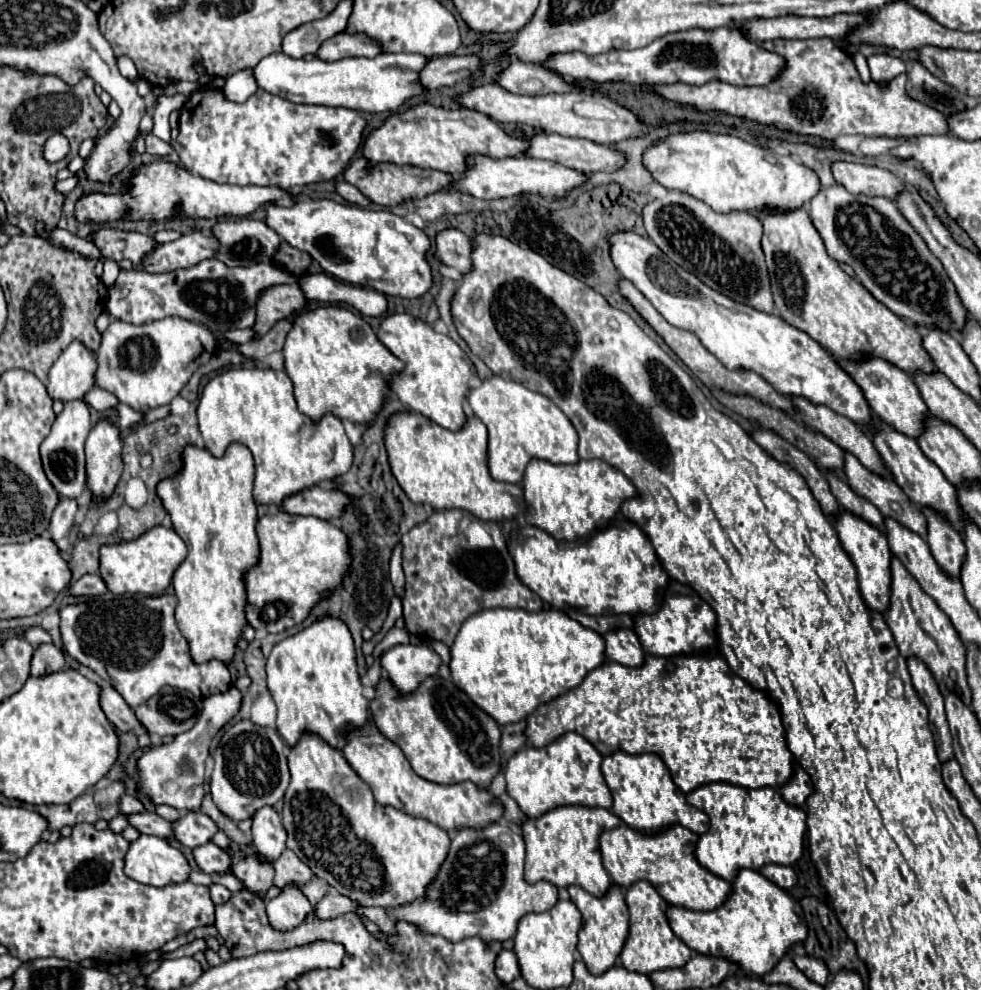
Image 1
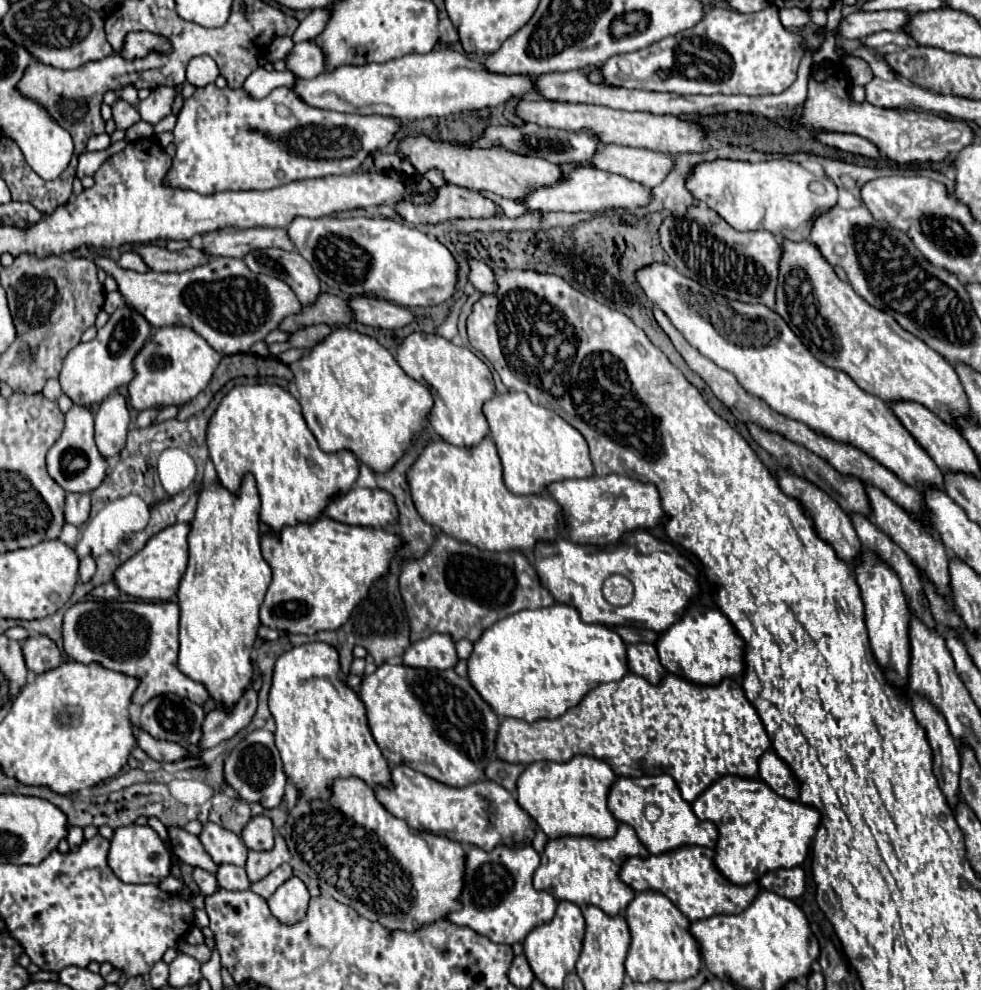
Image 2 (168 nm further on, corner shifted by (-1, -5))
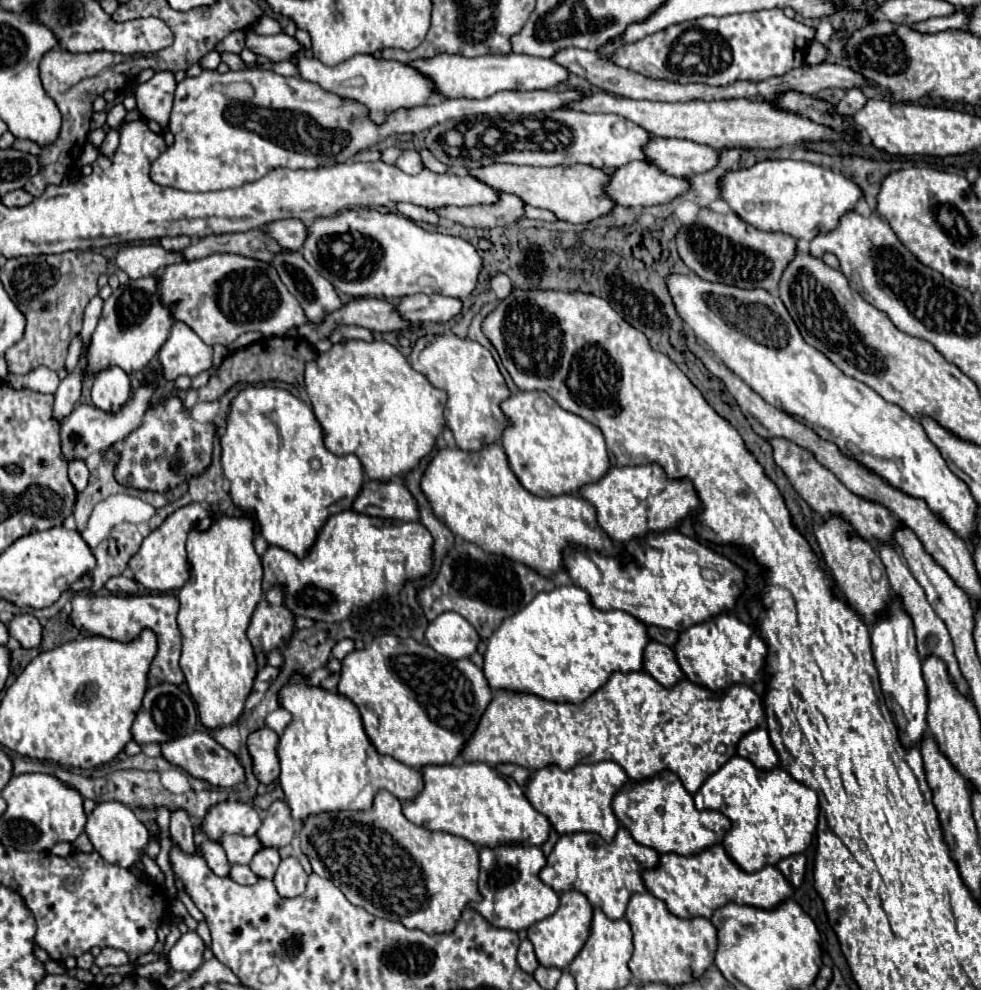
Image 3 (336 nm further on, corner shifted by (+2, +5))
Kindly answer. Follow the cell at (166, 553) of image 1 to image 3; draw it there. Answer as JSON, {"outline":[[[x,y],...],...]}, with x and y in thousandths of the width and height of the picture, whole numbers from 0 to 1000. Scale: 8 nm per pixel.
{"outline":[[[193,508],[180,516],[176,516],[158,536],[154,536],[142,557],[134,563],[131,575],[136,579],[136,585],[154,597],[176,597],[185,595],[189,587],[193,585],[193,571],[191,571],[191,559],[189,559],[189,546],[191,538],[197,532],[197,528],[203,526],[203,534],[211,534],[215,528],[215,518],[207,514],[203,508]]]}

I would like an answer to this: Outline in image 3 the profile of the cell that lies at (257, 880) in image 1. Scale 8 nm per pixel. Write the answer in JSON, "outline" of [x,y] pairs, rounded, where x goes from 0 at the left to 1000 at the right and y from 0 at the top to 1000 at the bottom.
{"outline":[[[280,809],[270,821],[268,835],[262,839],[262,847],[266,849],[266,856],[286,858],[297,852],[299,843],[301,843],[301,829],[297,825],[293,811]]]}

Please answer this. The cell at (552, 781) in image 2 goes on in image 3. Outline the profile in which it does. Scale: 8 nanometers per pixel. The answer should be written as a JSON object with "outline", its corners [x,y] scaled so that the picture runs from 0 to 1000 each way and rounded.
{"outline":[[[611,769],[600,773],[592,771],[580,779],[574,779],[568,773],[558,773],[541,781],[535,795],[535,805],[549,821],[554,821],[562,829],[568,841],[574,843],[602,839],[611,841],[621,852],[631,837],[631,829],[623,817],[623,807],[635,795],[637,789],[639,781],[627,769]]]}

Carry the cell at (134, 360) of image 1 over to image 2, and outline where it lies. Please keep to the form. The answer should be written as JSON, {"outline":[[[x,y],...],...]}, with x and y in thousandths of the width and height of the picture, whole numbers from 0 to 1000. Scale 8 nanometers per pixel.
{"outline":[[[165,330],[139,359],[139,383],[130,389],[135,411],[139,415],[151,411],[188,409],[196,405],[216,383],[226,359],[220,357],[202,336],[192,330]]]}

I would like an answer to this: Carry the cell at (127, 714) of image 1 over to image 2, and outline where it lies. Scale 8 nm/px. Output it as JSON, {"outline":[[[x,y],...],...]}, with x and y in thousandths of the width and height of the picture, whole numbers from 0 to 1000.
{"outline":[[[141,738],[141,755],[147,757],[155,767],[163,771],[179,771],[192,765],[190,755],[173,748],[159,748],[149,738]]]}

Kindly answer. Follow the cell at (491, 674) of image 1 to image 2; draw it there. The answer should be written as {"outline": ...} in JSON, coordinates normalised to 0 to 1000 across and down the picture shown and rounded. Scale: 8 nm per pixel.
{"outline":[[[565,609],[550,615],[534,615],[518,625],[512,625],[497,633],[483,649],[483,658],[477,666],[477,686],[493,708],[510,724],[526,724],[538,730],[546,726],[565,726],[587,714],[599,698],[612,690],[632,688],[640,680],[638,649],[634,643],[618,631],[601,631],[591,625],[591,619],[583,611]]]}

